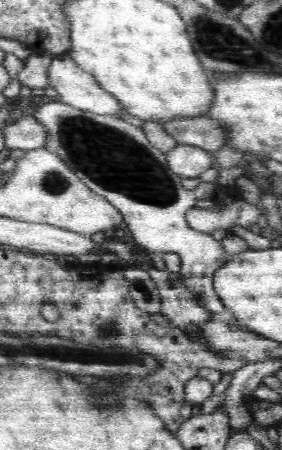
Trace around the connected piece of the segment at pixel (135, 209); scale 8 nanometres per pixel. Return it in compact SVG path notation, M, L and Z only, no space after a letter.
M50 100L33 110L34 118L49 129L51 140L47 141L46 148L57 152L67 164L74 169L74 173L81 181L85 181L90 189L101 193L111 204L115 205L124 216L123 226L126 228L129 240L135 245L152 252L175 252L181 260L181 274L186 281L186 287L191 289L203 305L217 313L227 313L226 304L218 295L214 287L215 276L223 266L230 262L230 255L223 249L221 241L215 240L211 233L201 232L191 228L186 213L195 207L197 200L214 201L219 196L219 184L200 182L193 190L187 190L168 166L166 154L159 148L151 145L138 128L125 122L115 114L79 110L70 104Z

